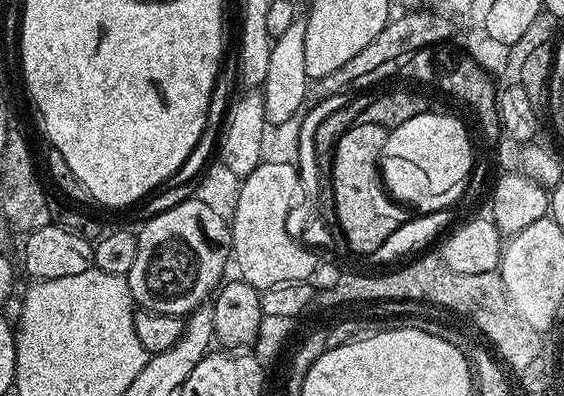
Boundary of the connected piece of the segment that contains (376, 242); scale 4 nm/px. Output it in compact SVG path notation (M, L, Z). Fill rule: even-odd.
M355 125L339 137L337 147L333 151L333 206L337 214L337 223L343 229L343 237L347 241L352 254L372 256L387 237L394 233L407 219L400 202L391 198L387 190L379 164L383 159L385 142L389 131L379 125Z

